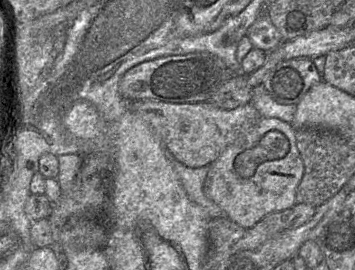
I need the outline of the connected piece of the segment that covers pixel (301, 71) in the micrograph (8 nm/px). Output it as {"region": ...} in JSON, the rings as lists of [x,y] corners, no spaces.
{"region":[[[299,58],[280,62],[263,79],[261,86],[280,104],[297,104],[308,90],[323,81],[312,59]]]}

